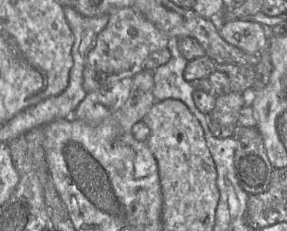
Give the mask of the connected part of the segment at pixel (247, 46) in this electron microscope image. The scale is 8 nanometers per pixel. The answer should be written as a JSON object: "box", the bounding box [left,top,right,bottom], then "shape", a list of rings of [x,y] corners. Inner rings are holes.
{"box":[218,20,268,55],"shape":[[[234,20],[218,25],[218,31],[227,43],[250,55],[259,55],[268,47],[263,26],[254,21]]]}

